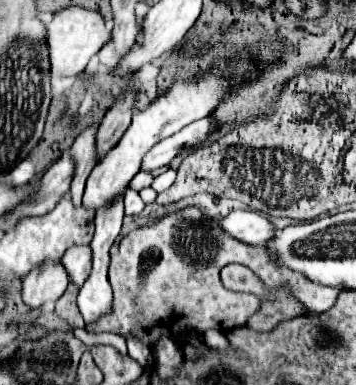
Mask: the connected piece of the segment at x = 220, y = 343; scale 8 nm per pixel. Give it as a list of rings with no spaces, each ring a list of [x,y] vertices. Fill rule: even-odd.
[[[209,331],[209,333],[205,333],[205,339],[207,339],[209,347],[213,347],[213,349],[227,349],[229,347],[229,343],[225,341],[225,335],[221,331]]]

